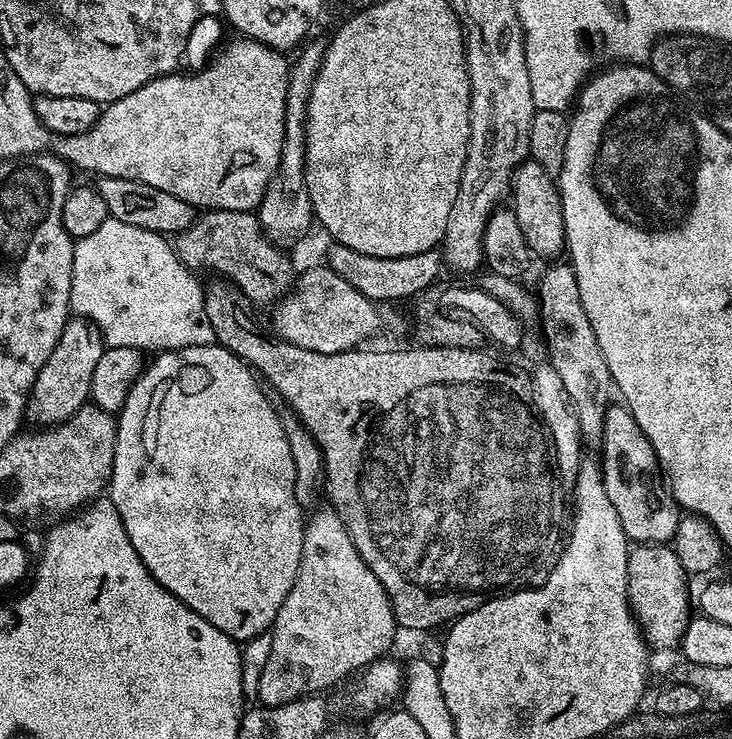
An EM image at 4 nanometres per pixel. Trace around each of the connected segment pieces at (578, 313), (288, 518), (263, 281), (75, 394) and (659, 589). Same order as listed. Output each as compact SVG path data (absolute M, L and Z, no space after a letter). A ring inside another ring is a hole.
M552 262L540 280L538 291L538 316L544 319L544 340L548 343L547 363L554 366L558 378L570 393L570 402L578 414L578 426L585 445L599 445L602 438L604 415L614 396L612 375L602 358L598 338L594 338L594 326L582 310L582 298L578 294L578 282L571 263Z
M217 343L155 353L147 361L144 371L134 382L126 402L120 407L116 422L114 466L106 489L107 495L112 495L109 496L110 502L118 510L122 526L126 526L126 534L138 558L142 558L146 570L150 570L152 577L167 592L174 594L174 598L178 598L187 608L206 618L210 626L222 630L222 634L237 642L265 635L271 629L282 602L286 602L286 594L290 594L290 586L294 586L294 578L300 573L302 558L306 512L294 494L296 485L294 458L290 458L290 442L286 442L280 412L272 409L267 395L269 396L269 393L262 387L253 369L243 360L239 360L233 352L220 347Z
M204 210L199 213L193 219L192 224L186 231L179 233L175 237L174 247L176 249L176 256L180 259L184 265L192 269L193 272L197 274L205 274L204 272L216 272L212 274L219 274L223 279L227 280L229 284L235 284L239 288L240 293L246 297L249 302L253 305L256 304L268 304L267 306L275 305L277 302L284 299L288 295L293 283L294 283L294 271L292 272L292 264L288 261L289 253L285 249L276 247L271 240L268 239L268 236L262 230L260 221L257 220L257 213L255 211L250 212L239 212L238 210Z
M70 318L62 330L62 338L58 338L58 346L50 350L46 366L42 366L42 370L38 370L38 378L34 378L34 386L24 407L25 421L36 428L51 430L66 423L75 412L85 407L90 400L90 382L94 379L98 358L102 358L105 347L100 331L91 320Z
M636 544L628 554L628 601L645 640L653 649L675 649L684 636L694 605L688 599L689 575L668 544Z

